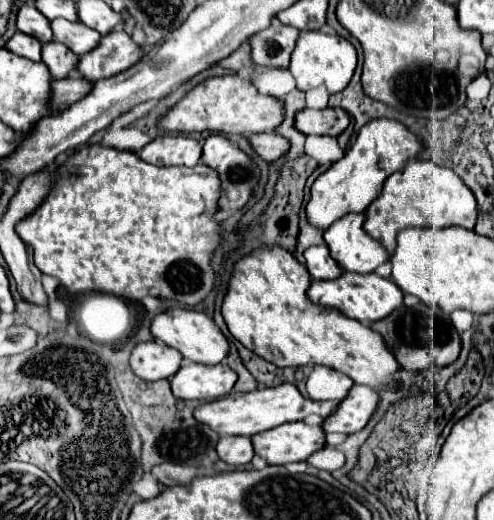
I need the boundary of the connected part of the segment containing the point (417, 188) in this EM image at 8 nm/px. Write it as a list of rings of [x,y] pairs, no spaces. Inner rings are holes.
[[[412,159],[408,165],[396,173],[392,173],[384,181],[382,195],[370,203],[366,209],[364,231],[380,241],[384,249],[392,255],[396,249],[396,233],[406,227],[434,227],[444,229],[452,225],[460,225],[466,229],[474,229],[476,225],[476,199],[472,191],[464,185],[464,181],[446,167],[440,167],[432,161]],[[400,197],[400,199],[398,199]],[[424,221],[424,225],[422,225]]]

